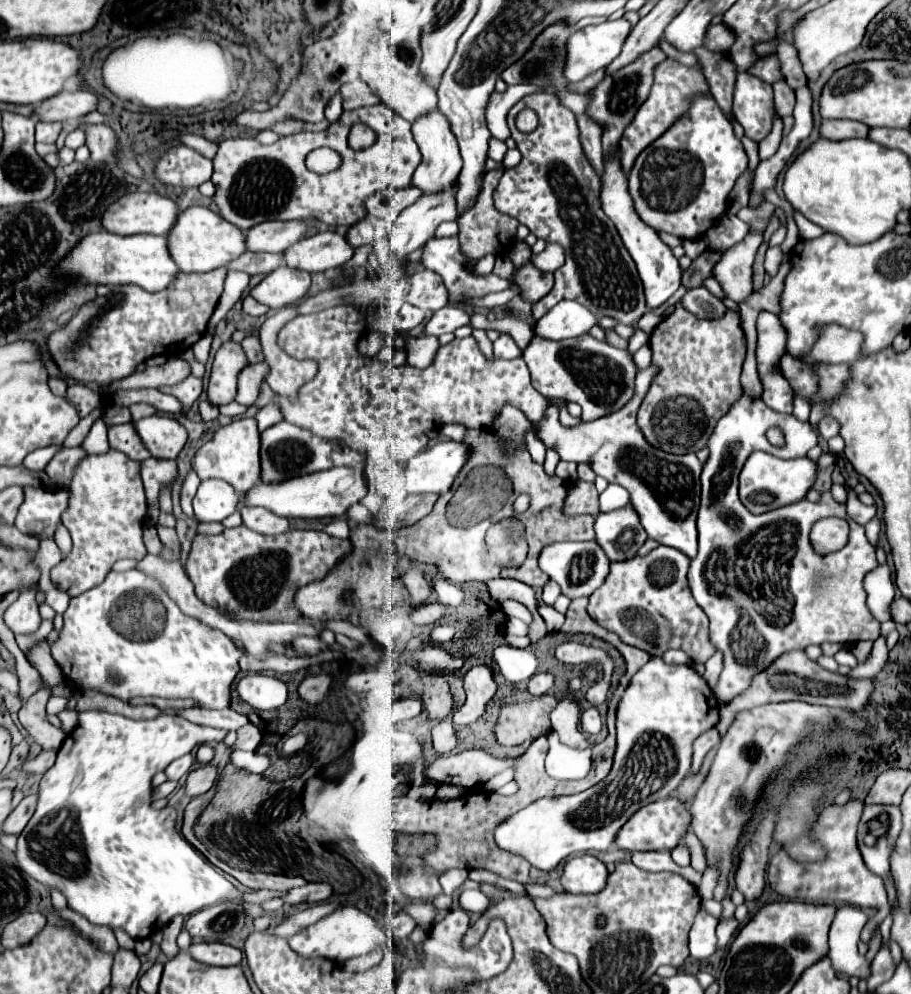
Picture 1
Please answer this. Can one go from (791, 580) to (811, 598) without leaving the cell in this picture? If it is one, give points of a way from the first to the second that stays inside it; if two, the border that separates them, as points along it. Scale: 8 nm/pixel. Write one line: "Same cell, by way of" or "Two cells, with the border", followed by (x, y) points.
Same cell, by way of (806, 583)

